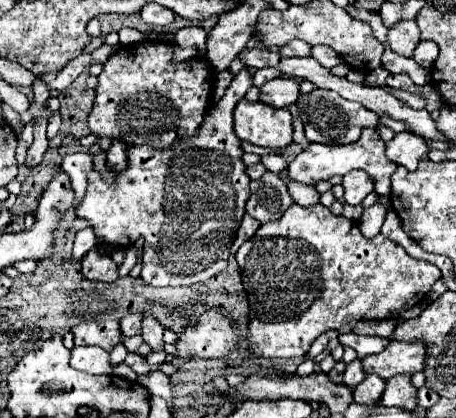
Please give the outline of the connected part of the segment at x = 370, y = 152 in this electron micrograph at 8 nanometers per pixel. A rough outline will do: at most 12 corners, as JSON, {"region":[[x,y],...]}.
{"region":[[377,129],[349,145],[311,143],[289,163],[307,185],[363,169],[377,195],[397,169]]}

